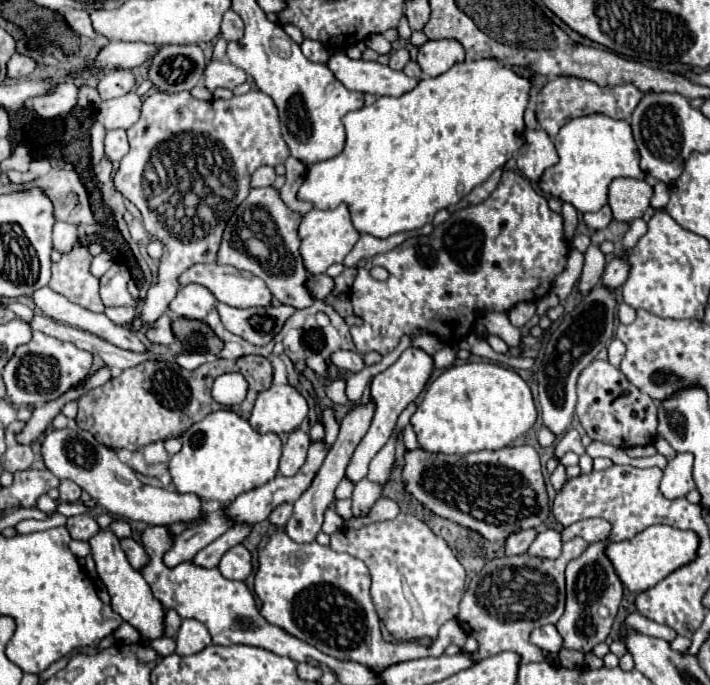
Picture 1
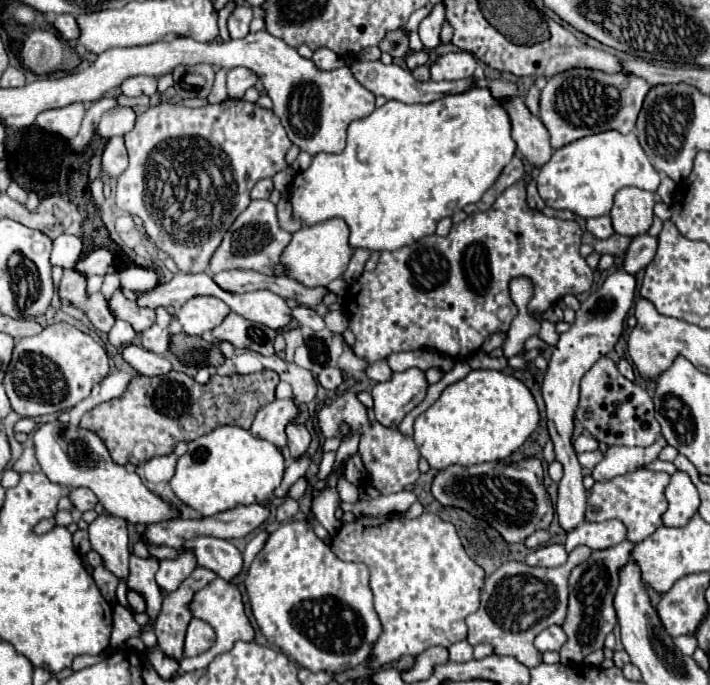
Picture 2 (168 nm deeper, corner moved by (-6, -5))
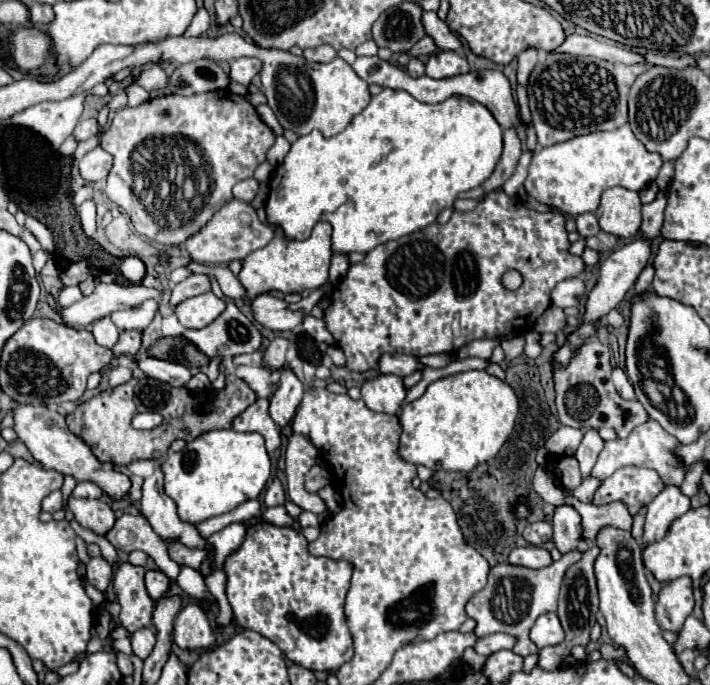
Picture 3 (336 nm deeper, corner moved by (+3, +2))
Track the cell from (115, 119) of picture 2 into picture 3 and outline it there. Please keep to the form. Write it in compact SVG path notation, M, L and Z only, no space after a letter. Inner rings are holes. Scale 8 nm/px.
M89 118L89 120L81 120L81 122L77 124L73 136L75 136L79 142L83 142L83 140L87 140L89 136L93 136L95 132L97 132L97 120L95 120L95 118Z

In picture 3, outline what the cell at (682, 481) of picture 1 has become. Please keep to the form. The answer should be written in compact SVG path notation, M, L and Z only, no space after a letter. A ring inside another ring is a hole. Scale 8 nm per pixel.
M665 486L655 500L647 506L645 514L645 534L643 544L661 540L669 528L669 524L683 516L691 508L691 500L681 492L679 486Z

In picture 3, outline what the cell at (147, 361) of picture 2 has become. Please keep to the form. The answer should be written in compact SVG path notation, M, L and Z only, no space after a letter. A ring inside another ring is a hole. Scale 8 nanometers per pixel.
M147 354L137 358L135 364L147 376L157 378L161 382L167 382L171 386L185 386L191 378L191 370L187 366L177 364L177 362L169 362L169 360L161 360L161 358L153 358Z

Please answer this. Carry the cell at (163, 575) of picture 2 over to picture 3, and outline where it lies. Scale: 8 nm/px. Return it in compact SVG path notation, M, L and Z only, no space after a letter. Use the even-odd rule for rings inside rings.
M147 570L145 574L145 586L147 586L147 592L153 600L161 598L163 594L167 594L169 586L171 586L171 580L167 574L163 574L163 570Z

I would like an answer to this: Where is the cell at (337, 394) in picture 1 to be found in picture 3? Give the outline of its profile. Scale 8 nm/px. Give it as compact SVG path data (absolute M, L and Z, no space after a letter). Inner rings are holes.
M293 434L289 438L287 452L285 452L285 474L287 474L289 500L301 506L303 510L321 514L327 510L325 502L315 494L307 494L307 490L303 488L303 476L313 464L317 464L317 460L319 460L319 450L315 448L309 436Z

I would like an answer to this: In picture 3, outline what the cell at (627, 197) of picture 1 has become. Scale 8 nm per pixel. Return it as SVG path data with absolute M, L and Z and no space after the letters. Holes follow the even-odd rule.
M623 186L607 188L595 212L601 230L619 238L631 238L641 226L641 200L639 192Z

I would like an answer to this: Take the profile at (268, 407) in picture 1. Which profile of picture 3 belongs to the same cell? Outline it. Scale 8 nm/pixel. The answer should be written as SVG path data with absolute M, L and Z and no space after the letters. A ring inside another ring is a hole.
M259 398L255 404L251 404L243 412L243 418L241 416L235 418L233 430L237 430L237 432L259 432L265 438L269 452L273 452L281 446L281 434L269 416L269 400L267 398Z

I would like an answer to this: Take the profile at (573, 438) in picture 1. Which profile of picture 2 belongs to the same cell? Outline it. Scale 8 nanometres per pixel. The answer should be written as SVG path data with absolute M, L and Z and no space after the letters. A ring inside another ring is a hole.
M600 449L590 451L590 453L582 453L582 455L578 455L580 465L582 465L582 467L588 467L588 469L594 469L594 467L596 467L602 459L604 459L604 453L602 453Z

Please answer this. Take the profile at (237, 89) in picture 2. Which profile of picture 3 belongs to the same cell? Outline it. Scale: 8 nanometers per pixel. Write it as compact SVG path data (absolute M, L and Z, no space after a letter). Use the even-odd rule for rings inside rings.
M237 58L231 62L229 80L249 86L251 78L259 72L259 60L257 58Z

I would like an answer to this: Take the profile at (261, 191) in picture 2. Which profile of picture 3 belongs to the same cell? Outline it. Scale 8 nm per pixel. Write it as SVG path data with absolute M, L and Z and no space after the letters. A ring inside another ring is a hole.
M247 178L233 186L233 196L239 200L245 200L245 202L251 202L255 198L257 190L259 190L259 182L255 178Z

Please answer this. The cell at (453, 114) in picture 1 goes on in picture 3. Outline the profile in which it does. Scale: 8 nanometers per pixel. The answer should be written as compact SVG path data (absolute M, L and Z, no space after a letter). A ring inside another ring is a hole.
M383 88L383 92L373 96L369 106L359 116L355 116L349 122L349 126L343 132L339 132L337 136L327 140L319 134L319 130L313 130L311 134L301 136L301 138L297 138L297 142L291 144L289 154L285 156L283 164L277 166L275 176L271 180L271 192L269 192L269 200L267 200L267 216L269 216L269 222L279 224L283 228L285 236L293 238L293 240L307 238L307 234L311 234L311 228L315 226L315 222L327 220L333 226L333 252L345 252L345 254L349 254L349 252L369 252L379 244L385 244L389 240L397 240L401 236L413 234L415 230L423 230L425 226L433 224L437 214L443 208L453 206L459 192L467 192L471 188L477 188L491 176L491 172L493 172L493 168L495 168L495 164L501 156L501 148L503 148L503 128L499 126L495 116L483 104L479 104L475 100L469 100L465 96L451 96L441 104L425 104L425 102L415 100L405 90Z

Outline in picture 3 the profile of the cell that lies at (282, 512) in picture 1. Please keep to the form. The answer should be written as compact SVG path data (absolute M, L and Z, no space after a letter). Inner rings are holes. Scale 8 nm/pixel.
M275 478L273 484L267 488L263 502L265 502L267 508L269 508L269 506L281 506L281 504L285 504L285 488L283 488L283 484L281 484L277 478Z

